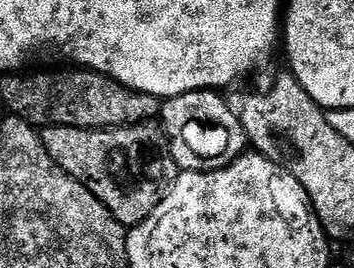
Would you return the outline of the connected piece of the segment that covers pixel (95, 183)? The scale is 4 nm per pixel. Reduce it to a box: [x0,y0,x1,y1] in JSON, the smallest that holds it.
[41,122,179,228]

